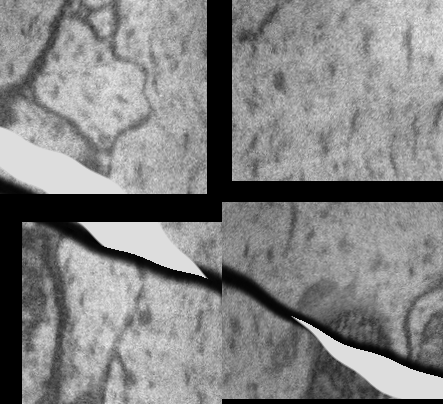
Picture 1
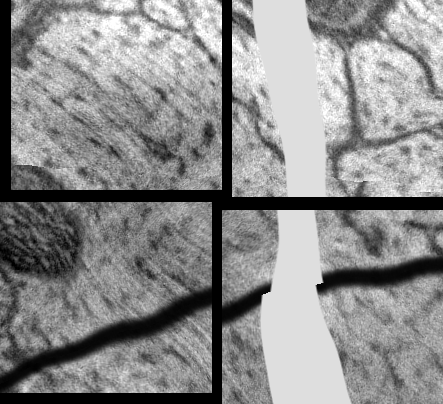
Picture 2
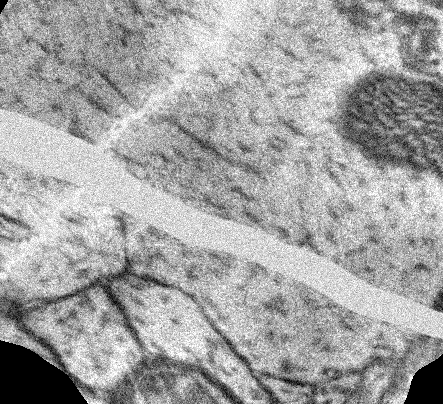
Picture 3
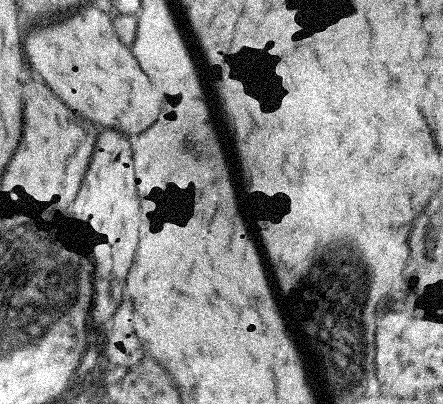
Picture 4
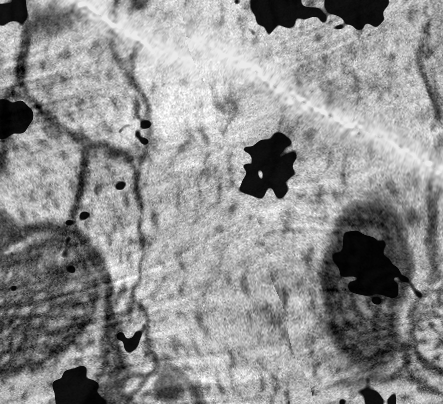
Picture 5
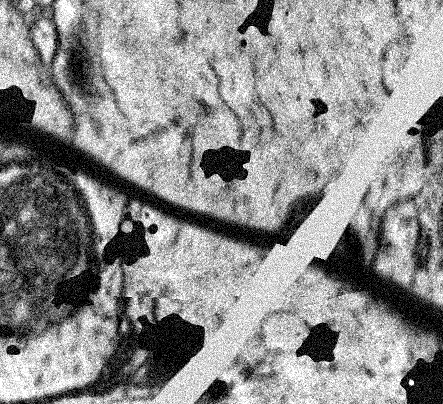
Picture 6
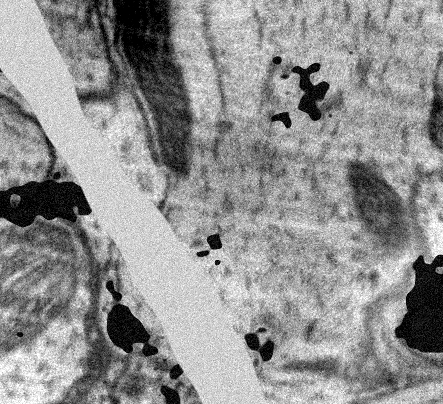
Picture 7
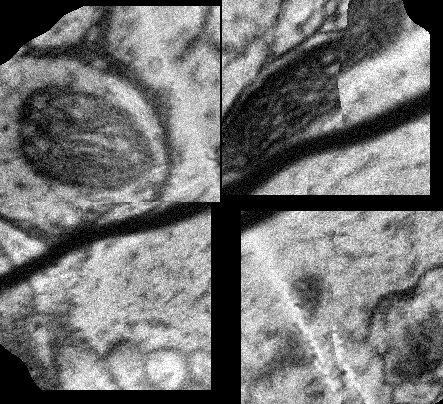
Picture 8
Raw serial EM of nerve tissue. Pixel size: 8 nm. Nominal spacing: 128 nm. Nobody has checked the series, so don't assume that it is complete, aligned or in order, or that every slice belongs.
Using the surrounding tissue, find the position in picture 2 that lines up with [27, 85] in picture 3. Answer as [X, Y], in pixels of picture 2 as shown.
[422, 305]

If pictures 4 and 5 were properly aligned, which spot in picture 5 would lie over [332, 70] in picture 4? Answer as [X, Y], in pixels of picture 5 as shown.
[342, 43]

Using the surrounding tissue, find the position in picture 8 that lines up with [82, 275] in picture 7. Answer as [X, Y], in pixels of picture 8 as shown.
[129, 194]

